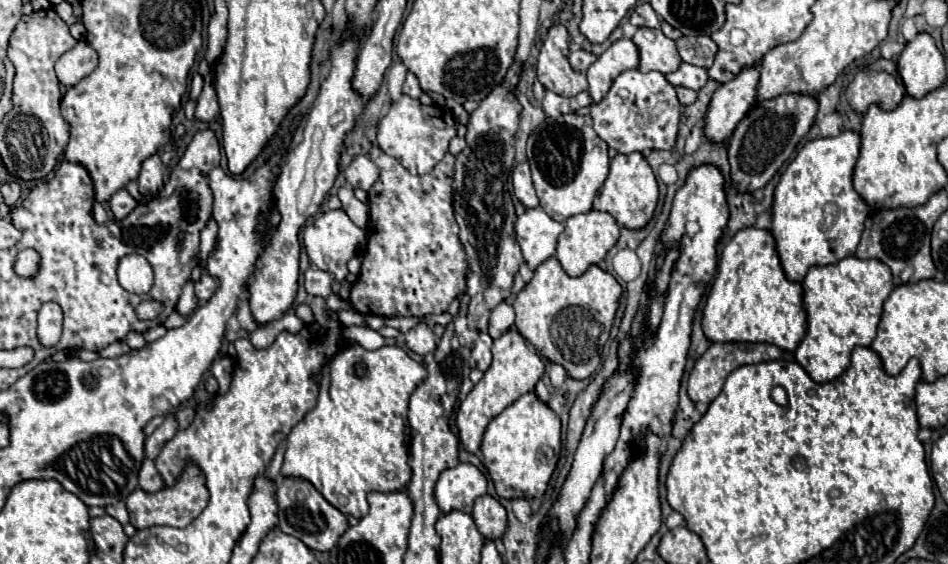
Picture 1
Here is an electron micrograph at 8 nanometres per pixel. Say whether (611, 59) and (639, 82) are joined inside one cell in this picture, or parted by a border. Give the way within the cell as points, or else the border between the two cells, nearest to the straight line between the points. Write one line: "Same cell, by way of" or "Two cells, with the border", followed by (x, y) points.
Two cells, with the border (592, 106), (603, 100), (603, 97), (609, 92), (613, 81), (623, 71), (638, 69)

